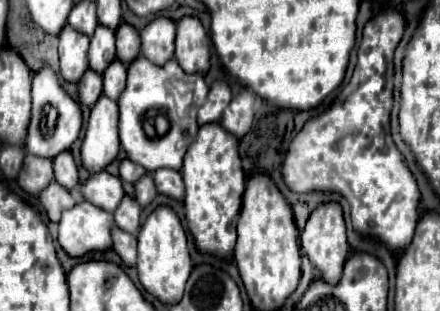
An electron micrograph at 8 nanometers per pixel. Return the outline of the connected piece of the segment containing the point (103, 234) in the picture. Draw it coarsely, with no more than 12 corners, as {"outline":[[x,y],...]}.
{"outline":[[82,201],[62,213],[68,257],[112,249],[114,215]]}

